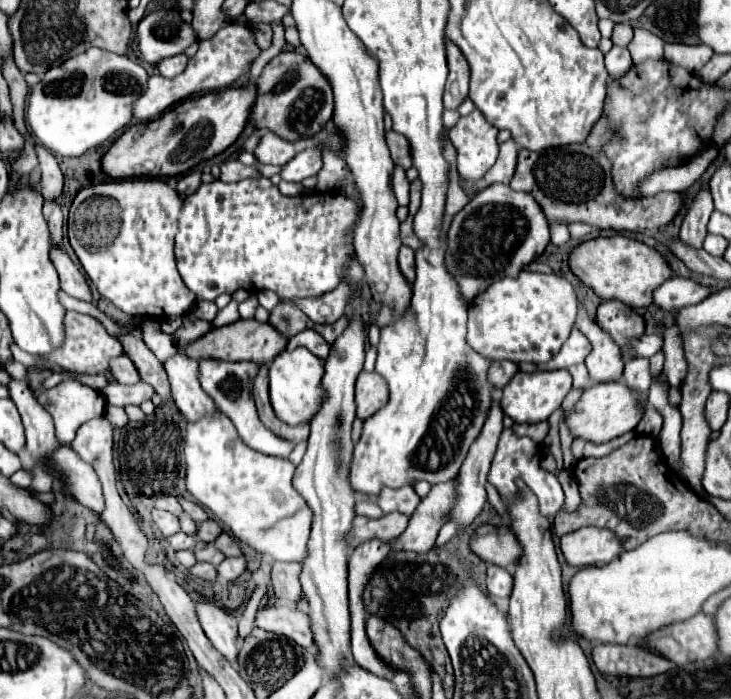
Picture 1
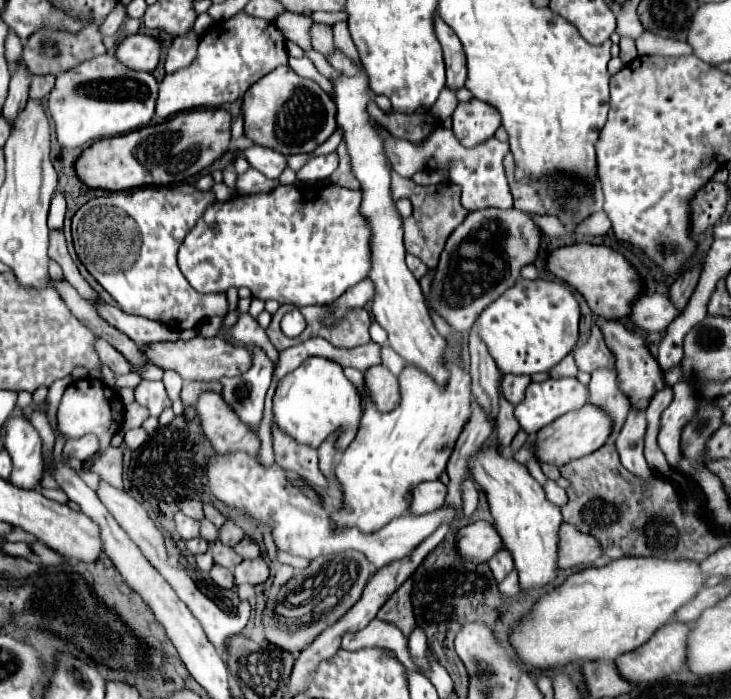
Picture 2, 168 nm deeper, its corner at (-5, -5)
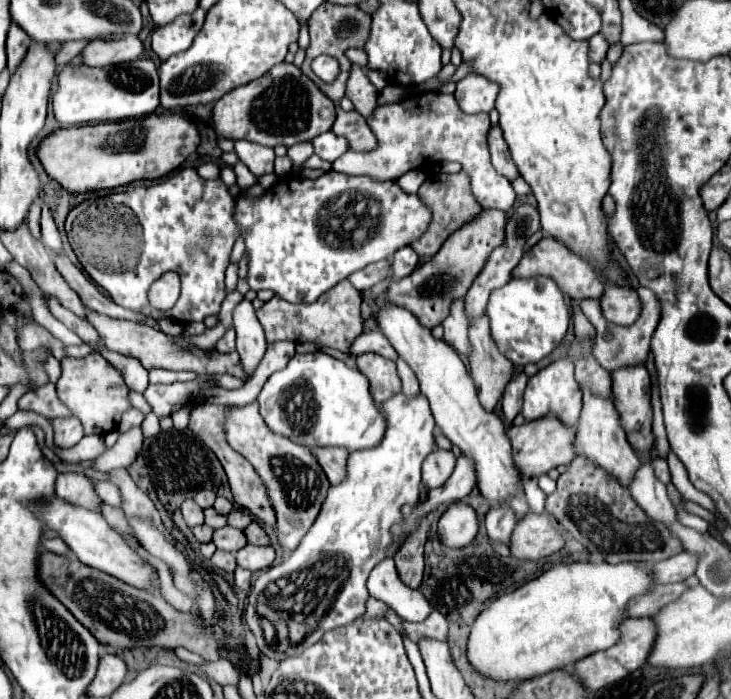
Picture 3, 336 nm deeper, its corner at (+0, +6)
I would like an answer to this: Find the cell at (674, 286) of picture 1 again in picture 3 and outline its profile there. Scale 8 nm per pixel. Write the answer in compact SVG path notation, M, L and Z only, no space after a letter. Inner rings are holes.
M609 286L601 298L601 310L613 324L629 326L641 316L641 300L637 290Z

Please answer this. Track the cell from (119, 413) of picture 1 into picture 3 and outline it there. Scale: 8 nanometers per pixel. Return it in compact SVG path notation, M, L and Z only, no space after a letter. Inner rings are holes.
M131 428L127 432L123 432L117 440L117 444L107 450L107 454L101 454L99 458L95 458L93 462L93 472L107 472L113 468L127 468L135 458L137 452L143 446L143 432L141 428Z

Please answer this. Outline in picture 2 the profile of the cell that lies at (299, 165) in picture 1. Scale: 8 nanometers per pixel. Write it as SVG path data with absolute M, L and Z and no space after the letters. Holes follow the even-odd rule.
M328 153L328 155L316 155L312 157L300 171L298 171L298 179L300 181L318 181L324 177L330 177L338 167L338 155L336 153Z

